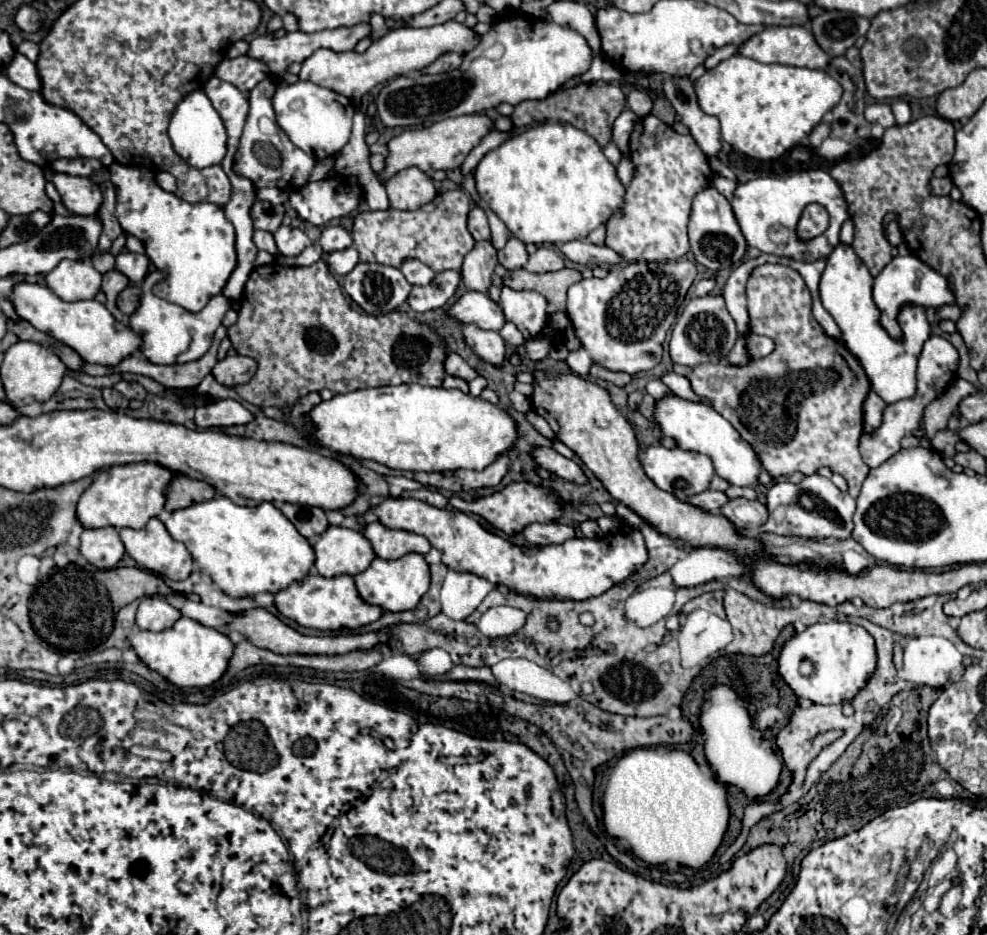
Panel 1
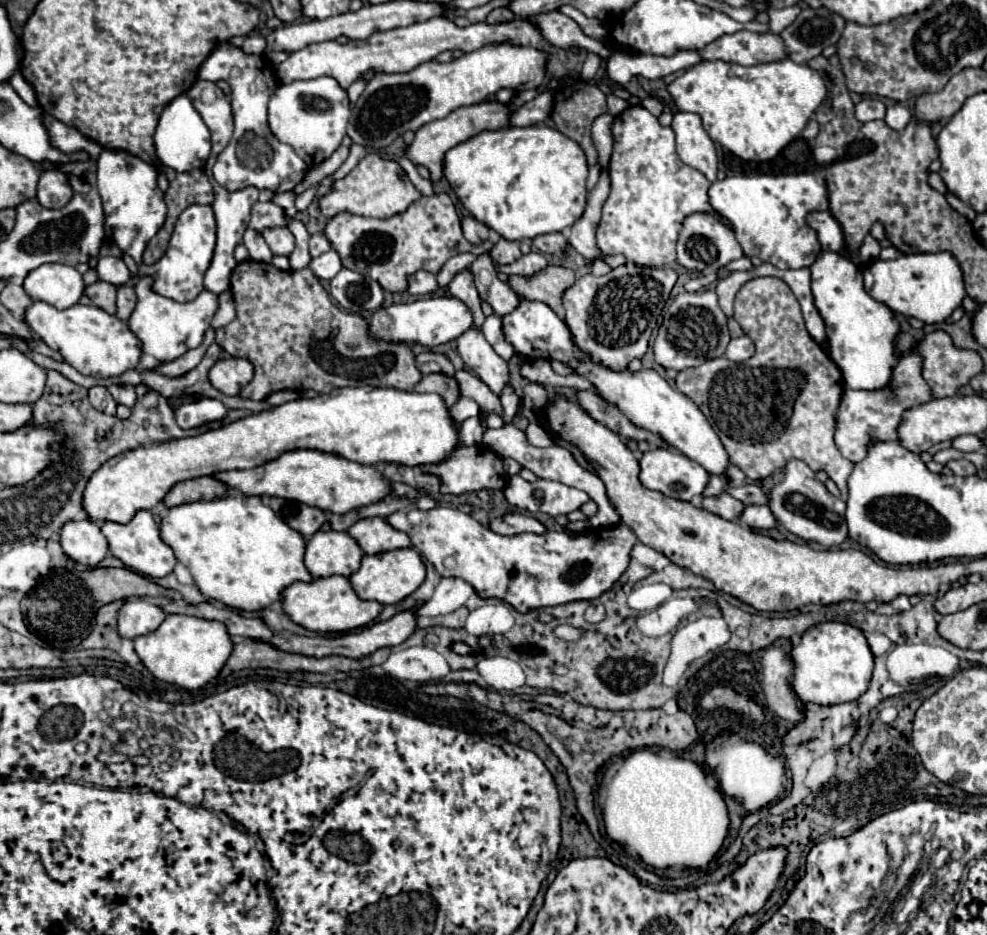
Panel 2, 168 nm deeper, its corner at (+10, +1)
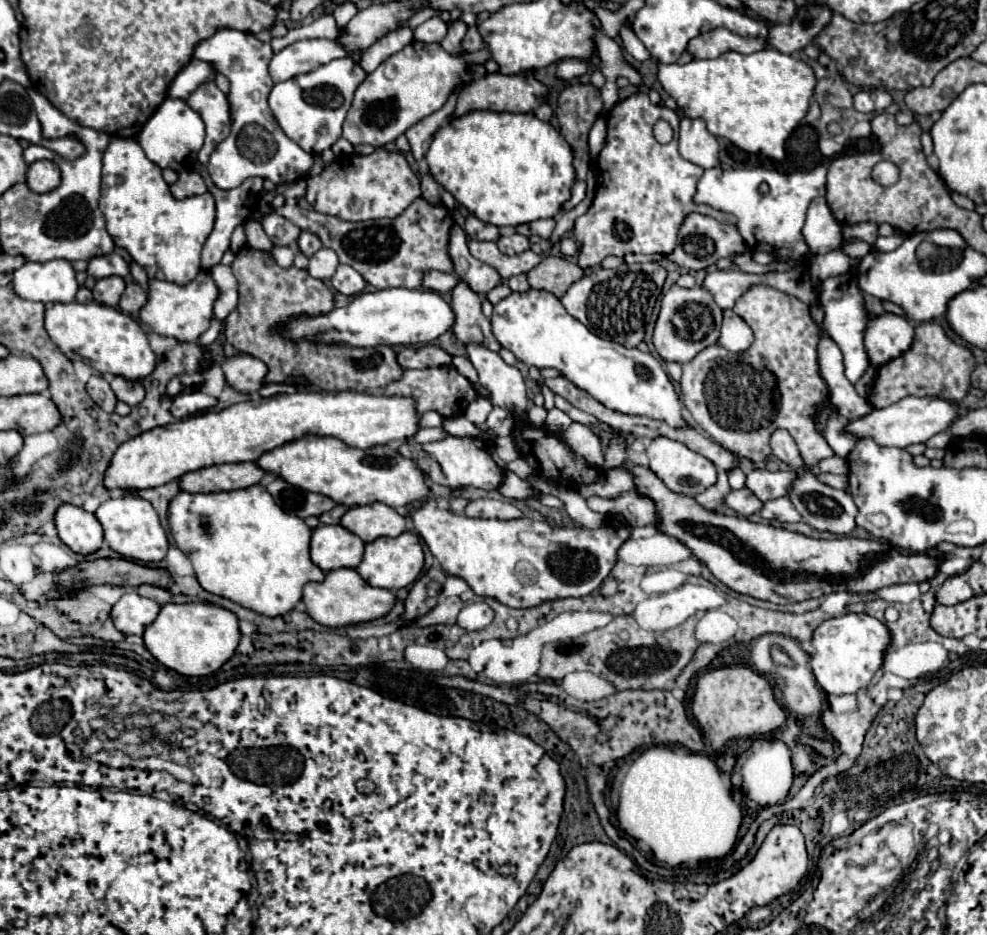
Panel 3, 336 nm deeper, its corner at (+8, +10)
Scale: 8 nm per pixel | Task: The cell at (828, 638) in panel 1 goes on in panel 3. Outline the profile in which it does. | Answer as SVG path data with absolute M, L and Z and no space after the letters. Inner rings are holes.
M847 613L823 621L815 629L811 643L817 649L811 657L811 665L823 691L833 695L849 695L865 689L881 669L887 647L891 645L891 631L885 623L867 613Z

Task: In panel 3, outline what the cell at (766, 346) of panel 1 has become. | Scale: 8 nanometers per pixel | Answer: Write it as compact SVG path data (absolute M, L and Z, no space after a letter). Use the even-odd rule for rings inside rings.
M733 309L723 311L723 321L721 321L721 333L717 345L725 347L727 351L741 353L753 343L753 331L751 327L737 315Z

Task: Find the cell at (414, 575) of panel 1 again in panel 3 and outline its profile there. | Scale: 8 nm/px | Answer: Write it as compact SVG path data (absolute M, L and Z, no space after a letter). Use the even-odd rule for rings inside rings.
M411 531L401 533L399 537L379 537L365 545L365 555L357 573L371 585L397 591L401 587L411 585L423 569L423 549L419 545L419 537Z

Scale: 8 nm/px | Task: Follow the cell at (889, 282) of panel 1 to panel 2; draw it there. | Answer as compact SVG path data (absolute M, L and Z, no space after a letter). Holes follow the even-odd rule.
M949 252L909 254L895 260L875 260L863 268L865 290L871 298L883 300L891 310L923 320L925 324L941 324L959 308L965 298L963 274Z

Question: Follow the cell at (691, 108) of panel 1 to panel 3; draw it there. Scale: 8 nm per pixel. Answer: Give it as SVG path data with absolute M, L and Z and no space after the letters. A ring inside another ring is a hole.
M681 119L681 135L679 135L679 153L683 159L703 167L711 169L719 165L719 143L717 139L707 131L705 123L701 119Z

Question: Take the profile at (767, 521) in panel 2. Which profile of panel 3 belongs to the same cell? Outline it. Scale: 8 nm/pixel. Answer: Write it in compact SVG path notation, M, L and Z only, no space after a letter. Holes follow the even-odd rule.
M789 497L765 501L765 507L759 515L765 517L765 519L777 519L777 521L783 521L783 523L797 523L797 521L803 519L799 515L799 511L795 509L795 505L791 505Z

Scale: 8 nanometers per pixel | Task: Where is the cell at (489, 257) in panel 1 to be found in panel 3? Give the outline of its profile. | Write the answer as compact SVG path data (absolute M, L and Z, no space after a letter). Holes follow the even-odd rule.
M459 281L453 289L451 309L455 313L451 331L457 337L457 341L461 341L463 345L477 343L495 353L501 349L501 345L491 333L489 319L481 313L481 297L475 291L471 291L467 283Z

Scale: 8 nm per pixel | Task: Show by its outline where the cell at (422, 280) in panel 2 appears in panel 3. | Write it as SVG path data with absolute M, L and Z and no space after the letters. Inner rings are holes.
M427 271L425 279L423 279L423 287L425 289L441 293L441 295L447 293L447 291L453 291L457 283L459 283L459 279L455 275L443 273L443 271Z

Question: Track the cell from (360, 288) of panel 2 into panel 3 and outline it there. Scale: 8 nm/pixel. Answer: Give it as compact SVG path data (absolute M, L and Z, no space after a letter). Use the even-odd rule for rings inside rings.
M339 265L337 271L335 271L335 275L331 277L331 283L333 283L333 287L339 293L343 293L347 297L359 295L365 289L365 285L367 285L365 279L355 269L351 269L349 265Z

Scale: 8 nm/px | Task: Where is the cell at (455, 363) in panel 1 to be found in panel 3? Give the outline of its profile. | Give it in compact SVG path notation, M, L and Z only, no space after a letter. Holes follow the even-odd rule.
M419 345L419 347L399 349L397 361L401 369L425 369L425 367L451 365L451 355L435 345Z

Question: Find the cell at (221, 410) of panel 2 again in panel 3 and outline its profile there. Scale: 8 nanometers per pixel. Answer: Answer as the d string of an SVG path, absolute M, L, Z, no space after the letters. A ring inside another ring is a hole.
M195 391L195 393L179 393L177 397L173 397L171 403L171 415L175 419L183 419L187 415L195 415L199 411L211 409L217 405L215 397L205 395L203 391Z

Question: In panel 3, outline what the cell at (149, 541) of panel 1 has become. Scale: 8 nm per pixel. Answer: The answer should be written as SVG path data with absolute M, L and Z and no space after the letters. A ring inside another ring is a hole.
M123 495L123 497L111 497L99 509L95 511L97 521L103 525L105 541L113 551L117 551L125 559L143 561L143 563L157 563L167 555L167 535L165 529L159 523L159 517L149 501L135 495Z

